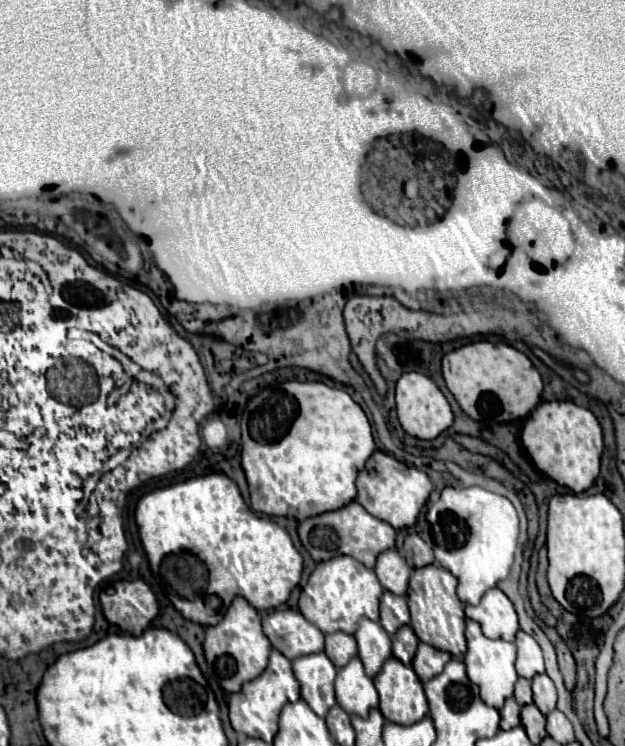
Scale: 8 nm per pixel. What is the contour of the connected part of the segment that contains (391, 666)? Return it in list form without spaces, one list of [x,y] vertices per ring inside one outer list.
[[[389,658],[373,678],[379,692],[379,710],[395,724],[415,724],[427,716],[429,706],[413,668]]]

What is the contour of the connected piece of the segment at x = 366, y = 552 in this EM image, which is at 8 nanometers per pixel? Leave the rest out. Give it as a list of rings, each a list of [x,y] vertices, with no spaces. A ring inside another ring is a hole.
[[[353,500],[351,504],[345,504],[343,508],[323,512],[319,516],[311,516],[303,520],[299,524],[299,538],[303,548],[311,554],[315,562],[331,560],[335,556],[347,554],[359,560],[367,568],[375,566],[375,560],[383,550],[395,548],[395,530],[387,522],[371,516],[357,500]]]

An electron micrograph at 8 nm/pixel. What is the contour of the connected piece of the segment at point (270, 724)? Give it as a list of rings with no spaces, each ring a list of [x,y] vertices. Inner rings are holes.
[[[272,649],[271,654],[269,654],[269,664],[267,664],[263,674],[259,678],[247,682],[241,688],[241,692],[235,694],[235,700],[237,700],[237,724],[241,724],[241,726],[245,724],[245,730],[247,730],[247,726],[255,726],[259,730],[277,728],[281,708],[288,702],[296,702],[300,698],[300,685],[293,676],[291,662],[279,650]]]

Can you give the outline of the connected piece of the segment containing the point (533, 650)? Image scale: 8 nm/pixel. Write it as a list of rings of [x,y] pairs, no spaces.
[[[519,630],[515,644],[517,644],[517,660],[515,660],[517,674],[527,680],[531,680],[535,674],[543,674],[545,672],[543,654],[539,644],[533,640],[533,636]]]

